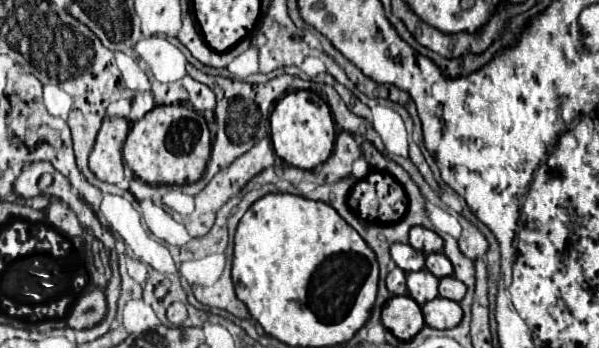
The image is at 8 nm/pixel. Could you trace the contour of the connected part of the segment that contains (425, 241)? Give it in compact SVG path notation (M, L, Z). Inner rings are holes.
M419 225L411 229L411 233L409 233L409 243L411 243L411 247L421 249L421 251L427 253L427 255L443 249L443 239L441 239L441 235L437 235L437 233L431 231L431 229L419 227Z

